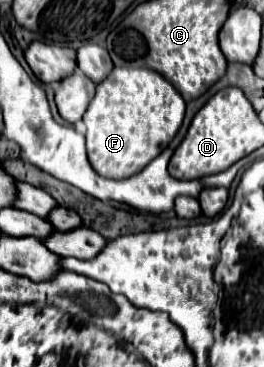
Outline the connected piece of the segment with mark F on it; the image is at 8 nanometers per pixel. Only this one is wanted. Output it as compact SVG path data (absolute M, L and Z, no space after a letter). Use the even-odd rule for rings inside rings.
M114 67L96 87L96 95L84 113L86 149L90 165L108 179L124 179L142 171L174 139L184 119L184 99L160 73L146 67Z

